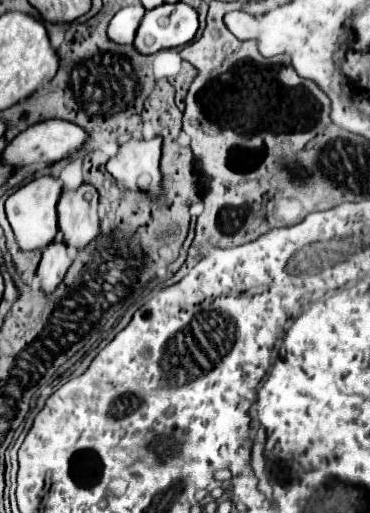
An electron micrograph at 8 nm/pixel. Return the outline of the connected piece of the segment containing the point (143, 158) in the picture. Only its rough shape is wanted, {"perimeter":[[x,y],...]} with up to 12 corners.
{"perimeter":[[161,137],[129,139],[107,161],[125,189],[161,193]]}

